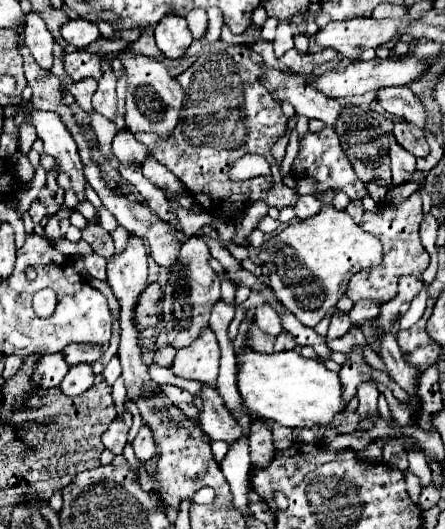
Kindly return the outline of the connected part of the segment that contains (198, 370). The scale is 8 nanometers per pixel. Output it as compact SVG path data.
M207 328L193 344L181 348L173 360L171 370L175 376L187 380L217 380L219 344L213 330Z

